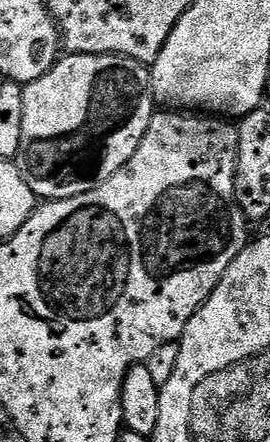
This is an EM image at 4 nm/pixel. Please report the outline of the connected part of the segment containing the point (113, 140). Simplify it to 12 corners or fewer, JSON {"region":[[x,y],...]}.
{"region":[[67,53],[22,86],[16,165],[38,200],[132,160],[149,69]]}

